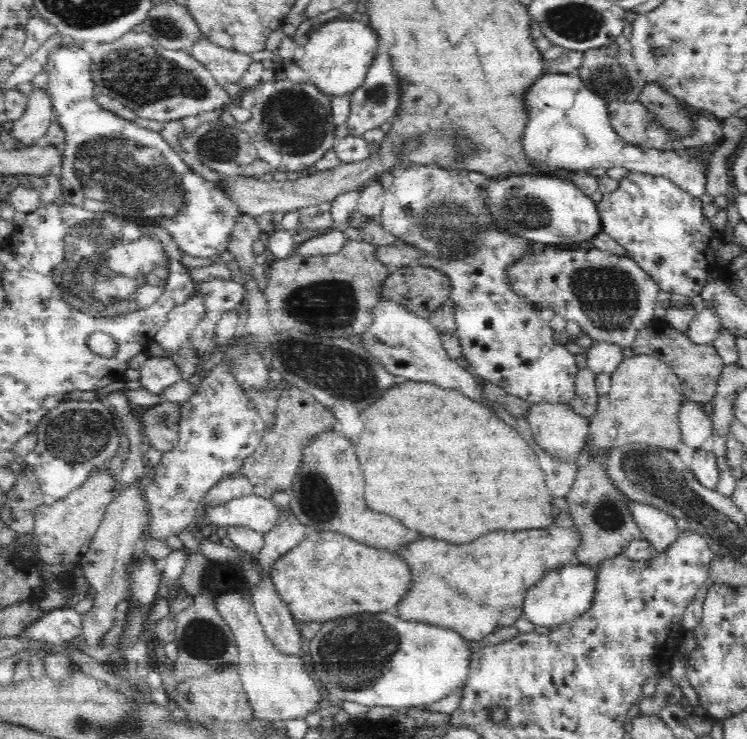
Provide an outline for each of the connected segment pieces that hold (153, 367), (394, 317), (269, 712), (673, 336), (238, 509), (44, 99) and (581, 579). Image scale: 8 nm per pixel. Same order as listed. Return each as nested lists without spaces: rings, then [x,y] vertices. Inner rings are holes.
[[[148,356],[137,373],[142,386],[158,395],[171,384],[182,380],[182,372],[174,360],[164,356]]]
[[[383,299],[374,306],[372,324],[361,335],[361,340],[363,342],[359,344],[395,377],[404,376],[409,380],[452,388],[492,409],[492,405],[482,395],[482,381],[462,361],[450,358],[442,347],[442,334],[428,319],[416,316],[397,301]]]
[[[248,588],[222,592],[215,597],[215,607],[228,624],[237,644],[239,662],[236,666],[256,722],[305,718],[310,711],[323,709],[319,706],[323,696],[310,677],[309,668],[300,657],[281,654],[266,637]]]
[[[660,319],[650,322],[638,332],[631,349],[635,355],[652,355],[669,364],[679,378],[686,399],[705,404],[714,398],[724,364],[713,344],[696,344],[686,333],[670,326],[666,319]]]
[[[255,494],[204,508],[211,522],[219,527],[247,526],[263,535],[268,534],[282,516],[280,507],[274,501]]]
[[[34,87],[30,94],[27,94],[28,102],[23,110],[22,116],[13,122],[13,127],[10,130],[12,137],[27,146],[36,144],[37,141],[46,134],[50,123],[52,123],[52,113],[55,112],[52,107],[52,99],[48,90]]]
[[[571,563],[558,570],[550,570],[542,576],[538,584],[528,588],[523,602],[523,614],[531,623],[538,626],[567,624],[591,607],[597,587],[596,579],[596,568],[585,564]]]

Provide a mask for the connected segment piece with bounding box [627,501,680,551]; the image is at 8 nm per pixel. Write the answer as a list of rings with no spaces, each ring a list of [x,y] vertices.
[[[628,501],[631,518],[642,531],[643,538],[659,551],[665,551],[679,535],[673,516],[649,504]]]

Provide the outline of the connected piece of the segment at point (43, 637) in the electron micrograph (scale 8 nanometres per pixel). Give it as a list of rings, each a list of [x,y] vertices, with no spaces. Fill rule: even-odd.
[[[70,607],[45,611],[16,638],[44,644],[69,643],[83,634],[81,614]]]

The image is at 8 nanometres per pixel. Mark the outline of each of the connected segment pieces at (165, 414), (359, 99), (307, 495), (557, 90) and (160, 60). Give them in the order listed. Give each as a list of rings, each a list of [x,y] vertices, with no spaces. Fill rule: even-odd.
[[[163,399],[157,405],[139,411],[143,435],[150,439],[151,446],[168,452],[177,445],[180,430],[180,408],[174,402]]]
[[[377,54],[369,71],[366,73],[364,82],[355,88],[352,92],[347,93],[350,99],[350,116],[346,119],[345,125],[352,136],[363,136],[373,128],[380,128],[382,124],[392,121],[398,114],[400,102],[402,102],[402,84],[390,64],[388,54]]]
[[[322,432],[314,436],[302,452],[302,466],[290,488],[290,509],[310,531],[339,532],[374,548],[396,550],[392,546],[404,546],[420,538],[418,532],[406,528],[396,518],[370,510],[364,502],[362,488],[364,478],[356,458],[356,448],[336,432]]]
[[[548,73],[538,77],[526,92],[528,124],[524,128],[522,146],[532,160],[546,162],[554,169],[584,171],[622,167],[628,171],[664,176],[679,188],[700,198],[706,193],[711,157],[721,144],[708,144],[694,150],[659,150],[627,144],[612,128],[607,102],[582,82],[578,73]]]
[[[126,32],[112,42],[102,42],[92,54],[91,73],[95,92],[131,108],[135,117],[170,122],[200,112],[225,109],[232,98],[201,62],[185,50],[164,48],[147,32]]]

